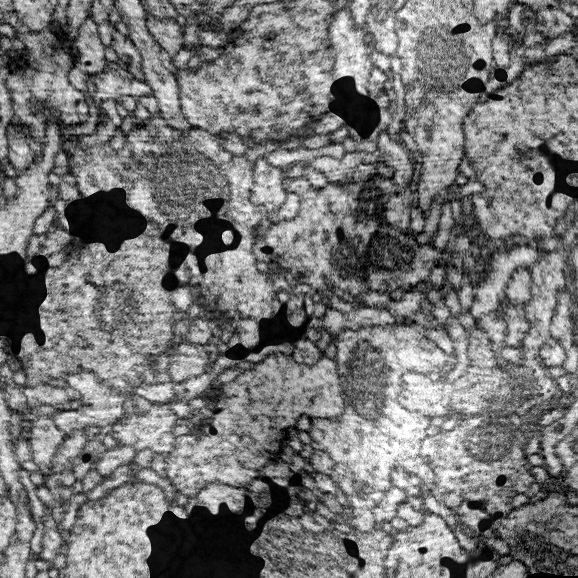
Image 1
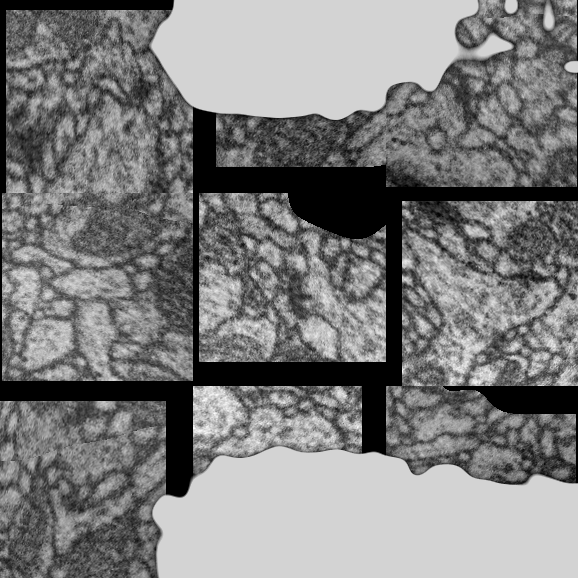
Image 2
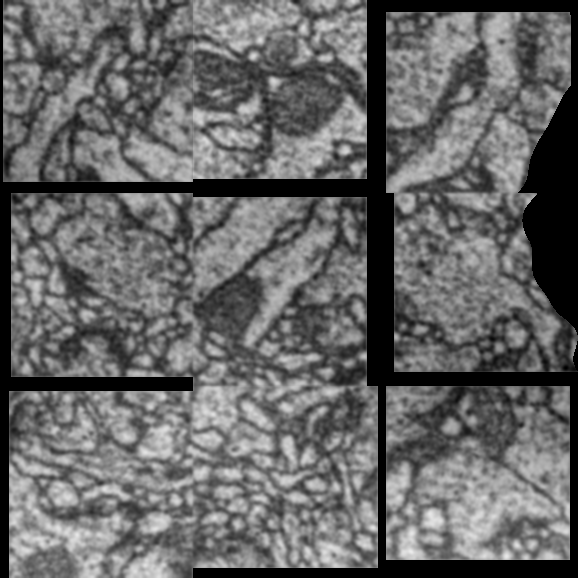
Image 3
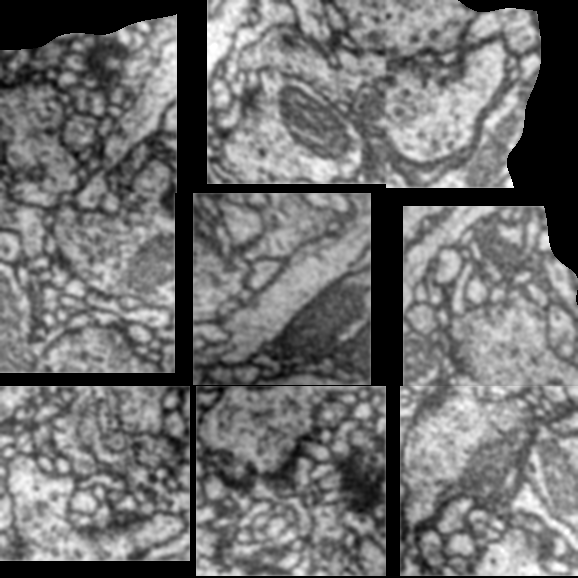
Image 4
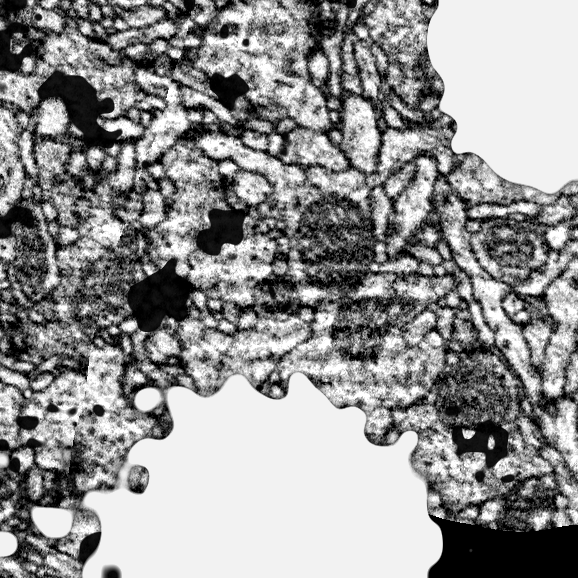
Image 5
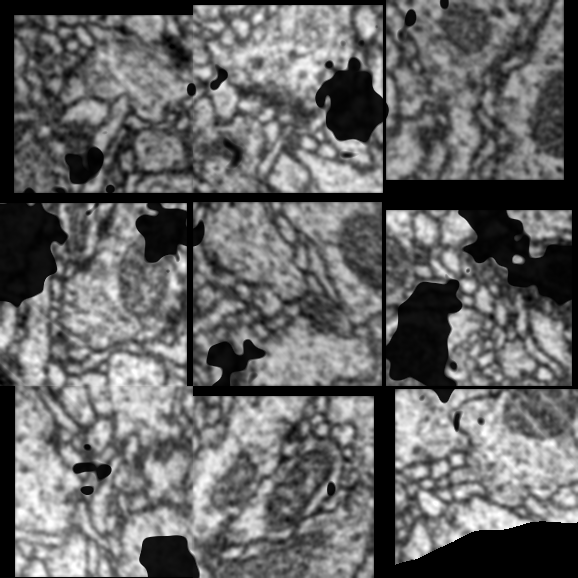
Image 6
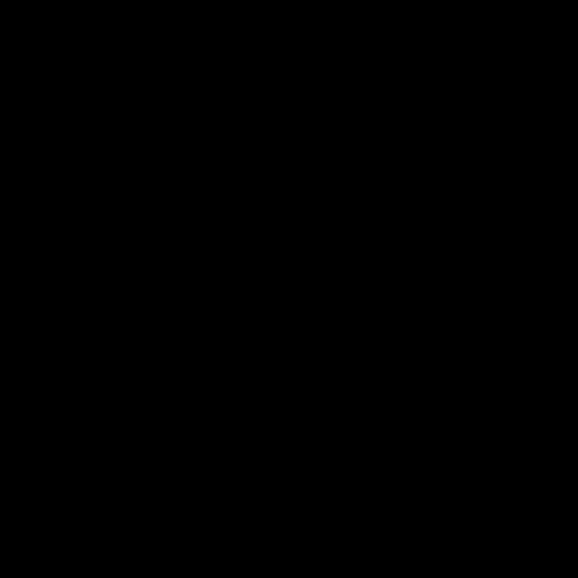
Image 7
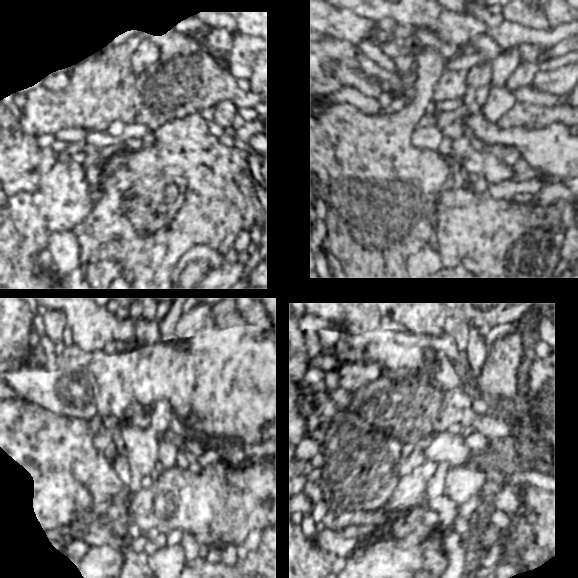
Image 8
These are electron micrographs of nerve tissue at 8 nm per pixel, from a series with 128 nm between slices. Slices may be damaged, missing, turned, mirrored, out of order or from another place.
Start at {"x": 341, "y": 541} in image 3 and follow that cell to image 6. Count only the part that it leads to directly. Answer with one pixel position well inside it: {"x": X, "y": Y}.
{"x": 475, "y": 523}

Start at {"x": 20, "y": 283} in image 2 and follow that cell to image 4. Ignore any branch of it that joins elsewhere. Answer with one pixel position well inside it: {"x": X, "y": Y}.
{"x": 309, "y": 8}

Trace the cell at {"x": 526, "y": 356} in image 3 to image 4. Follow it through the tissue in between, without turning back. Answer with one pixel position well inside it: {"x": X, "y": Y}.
{"x": 576, "y": 422}

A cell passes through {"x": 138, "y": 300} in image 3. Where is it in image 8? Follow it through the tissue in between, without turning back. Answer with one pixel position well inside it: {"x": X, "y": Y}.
{"x": 377, "y": 200}

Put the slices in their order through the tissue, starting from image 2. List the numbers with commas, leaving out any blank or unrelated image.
2, 5, 6, 1, 8, 4, 3

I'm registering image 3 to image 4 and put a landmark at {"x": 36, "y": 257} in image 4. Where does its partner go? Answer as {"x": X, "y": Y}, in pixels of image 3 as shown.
{"x": 29, "y": 257}

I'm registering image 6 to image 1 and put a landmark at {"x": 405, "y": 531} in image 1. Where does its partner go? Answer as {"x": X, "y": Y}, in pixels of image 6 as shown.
{"x": 435, "y": 491}

